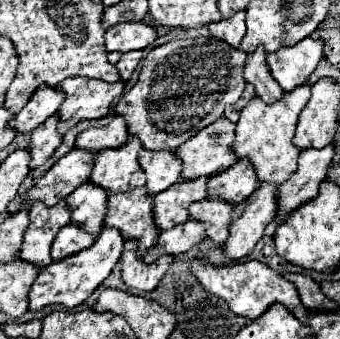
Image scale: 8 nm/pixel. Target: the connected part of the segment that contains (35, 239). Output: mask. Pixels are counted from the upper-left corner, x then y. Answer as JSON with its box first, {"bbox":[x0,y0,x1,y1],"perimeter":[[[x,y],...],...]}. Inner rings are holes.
{"bbox":[20,201,70,267],"perimeter":[[[60,201],[54,209],[46,209],[44,205],[30,207],[30,225],[24,233],[24,243],[20,247],[20,259],[38,267],[46,267],[52,263],[50,247],[56,239],[56,233],[70,223],[70,209]]]}

